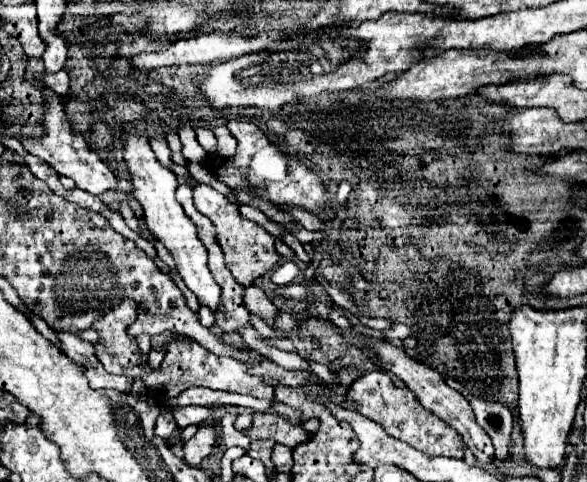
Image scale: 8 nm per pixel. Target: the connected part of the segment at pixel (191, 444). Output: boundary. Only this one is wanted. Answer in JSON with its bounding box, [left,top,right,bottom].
[183,426,217,466]

